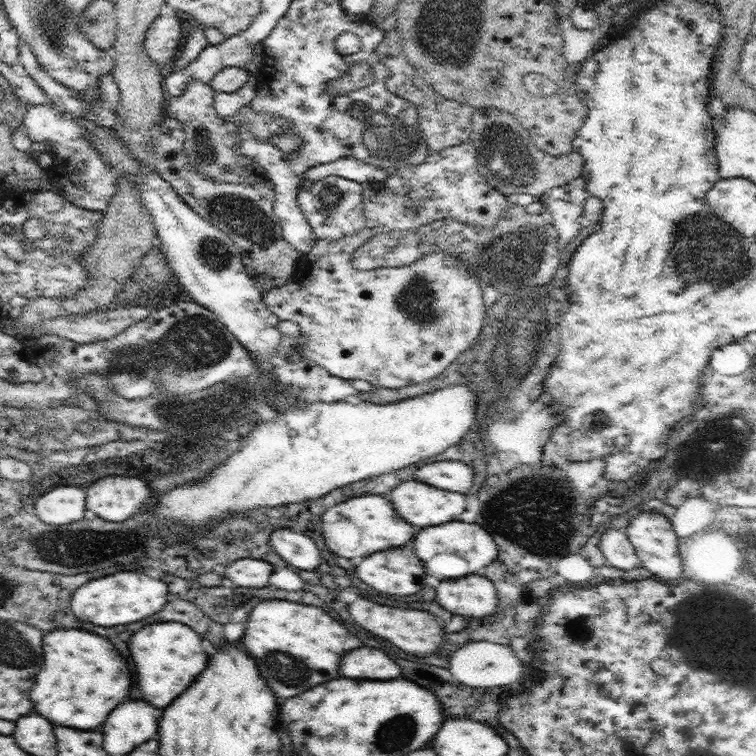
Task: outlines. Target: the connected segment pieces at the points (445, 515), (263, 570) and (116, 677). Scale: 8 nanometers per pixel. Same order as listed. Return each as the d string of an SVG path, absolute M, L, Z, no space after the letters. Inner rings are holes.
M408 480L398 484L392 492L390 492L390 500L396 508L396 512L408 520L414 526L432 526L432 524L444 524L450 522L452 516L460 516L466 510L466 496L460 492L444 492L440 488L434 488L430 484L420 484L418 480Z
M247 556L222 566L219 572L222 572L224 581L232 586L263 588L269 586L269 578L274 567L264 560L254 560Z
M54 630L44 636L44 668L32 690L34 710L68 728L98 728L108 714L130 696L132 674L114 644L84 630Z

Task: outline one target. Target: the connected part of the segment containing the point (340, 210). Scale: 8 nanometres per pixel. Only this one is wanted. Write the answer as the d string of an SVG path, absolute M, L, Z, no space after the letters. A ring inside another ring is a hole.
M336 175L327 176L326 178L317 180L312 186L305 186L303 182L301 183L297 194L297 201L317 239L336 240L340 237L352 236L354 233L363 230L366 224L365 204L363 203L364 188L365 185L356 182L355 180Z

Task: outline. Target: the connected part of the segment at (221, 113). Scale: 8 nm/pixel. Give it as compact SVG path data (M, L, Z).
M250 74L244 86L236 92L220 92L216 90L213 96L213 107L220 118L235 115L244 105L256 96L256 85L259 82L258 75Z

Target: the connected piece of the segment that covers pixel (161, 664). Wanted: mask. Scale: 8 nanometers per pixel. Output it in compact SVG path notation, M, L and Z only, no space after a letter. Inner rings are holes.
M158 622L138 630L130 640L130 656L136 668L136 682L148 700L160 710L170 706L208 666L208 654L202 648L202 638L186 624Z

